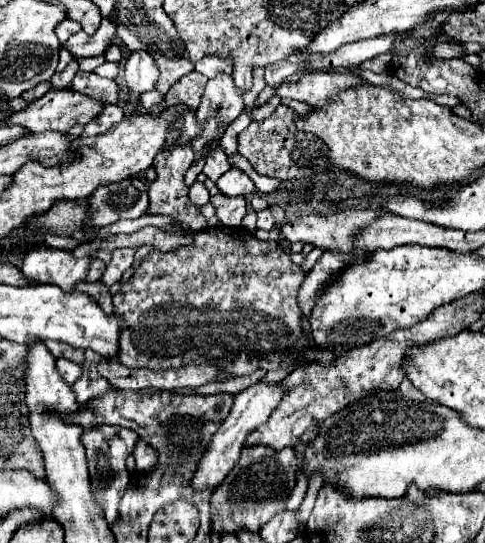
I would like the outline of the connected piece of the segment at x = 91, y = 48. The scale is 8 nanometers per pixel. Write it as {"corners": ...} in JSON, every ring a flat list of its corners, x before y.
{"corners":[[103,19,101,21,101,27,99,31,89,37,87,33,79,31,75,35,71,35,67,41,65,41,65,49,73,55,73,57,95,57,95,55,101,55,109,45,111,45,111,37,115,35,115,25,109,21,109,19]]}

